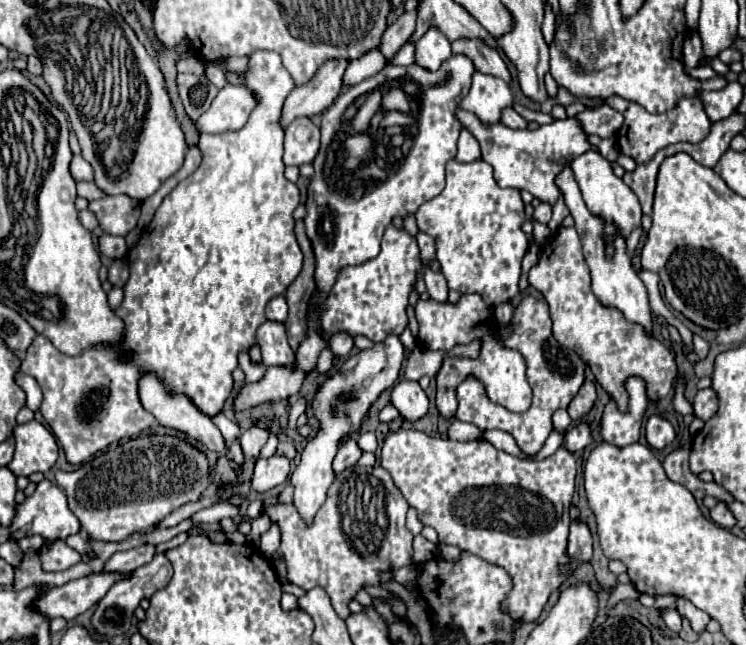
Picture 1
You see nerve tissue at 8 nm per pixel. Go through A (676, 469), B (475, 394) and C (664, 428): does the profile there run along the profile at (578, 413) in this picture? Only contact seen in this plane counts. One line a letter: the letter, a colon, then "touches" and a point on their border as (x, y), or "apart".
A: apart
B: touches (576, 394)
C: apart

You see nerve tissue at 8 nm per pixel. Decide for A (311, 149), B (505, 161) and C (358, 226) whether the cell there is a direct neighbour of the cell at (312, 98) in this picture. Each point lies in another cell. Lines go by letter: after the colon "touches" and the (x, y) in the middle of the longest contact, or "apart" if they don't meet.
A: touches (297, 117)
B: apart
C: touches (337, 95)

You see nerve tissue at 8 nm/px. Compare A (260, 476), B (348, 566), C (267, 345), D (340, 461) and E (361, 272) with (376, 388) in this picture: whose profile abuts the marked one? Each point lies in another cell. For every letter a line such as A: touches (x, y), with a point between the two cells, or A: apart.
A: touches (289, 473)
B: touches (318, 508)
C: apart
D: touches (338, 450)
E: touches (386, 337)

